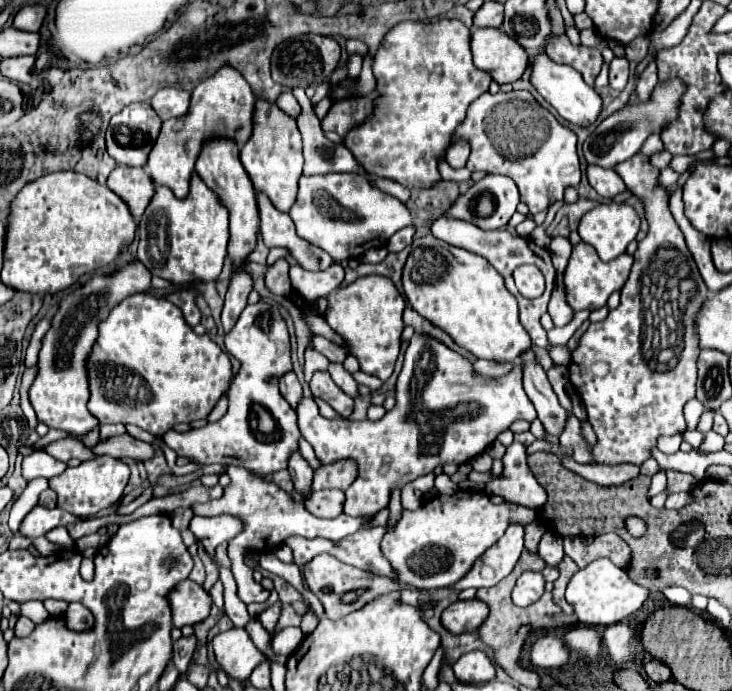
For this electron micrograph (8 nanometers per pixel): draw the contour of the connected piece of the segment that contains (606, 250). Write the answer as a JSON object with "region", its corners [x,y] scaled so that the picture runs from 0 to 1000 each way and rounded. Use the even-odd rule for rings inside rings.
{"region":[[[818,295],[805,304],[788,330],[794,347],[810,356],[824,379],[832,379],[854,365],[857,353],[867,347],[876,318],[859,295]]]}

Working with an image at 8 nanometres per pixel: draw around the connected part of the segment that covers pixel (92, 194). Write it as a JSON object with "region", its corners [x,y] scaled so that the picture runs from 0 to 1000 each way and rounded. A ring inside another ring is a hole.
{"region":[[[72,249],[40,263],[18,287],[7,327],[10,342],[1,408],[31,425],[75,425],[97,417],[113,397],[154,379],[184,339],[184,318],[171,292],[146,269],[108,249]]]}

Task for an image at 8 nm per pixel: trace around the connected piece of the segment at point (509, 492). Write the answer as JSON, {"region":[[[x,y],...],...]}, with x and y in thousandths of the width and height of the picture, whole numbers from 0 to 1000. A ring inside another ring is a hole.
{"region":[[[701,640],[687,660],[687,671],[687,692],[668,698],[663,703],[663,712],[690,718],[690,724],[706,726],[720,735],[736,735],[745,726],[747,715],[717,671],[717,645]]]}

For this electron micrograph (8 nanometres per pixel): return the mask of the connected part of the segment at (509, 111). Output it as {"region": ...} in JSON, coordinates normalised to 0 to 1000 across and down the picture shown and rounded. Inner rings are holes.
{"region":[[[660,136],[654,139],[638,159],[638,171],[622,188],[622,200],[635,200],[643,208],[643,226],[638,232],[638,243],[643,249],[665,249],[665,252],[687,252],[704,260],[712,278],[712,289],[723,298],[723,310],[734,310],[747,304],[755,292],[769,289],[769,281],[777,269],[788,272],[794,260],[791,226],[788,226],[788,197],[783,188],[766,182],[761,171],[739,156],[734,145],[723,136]]]}

